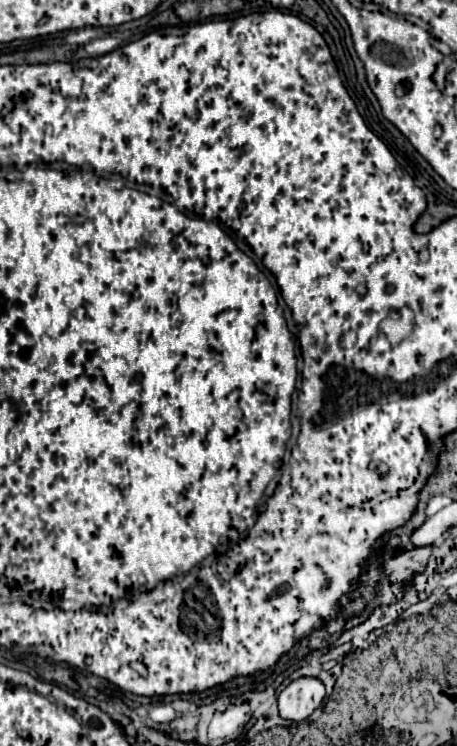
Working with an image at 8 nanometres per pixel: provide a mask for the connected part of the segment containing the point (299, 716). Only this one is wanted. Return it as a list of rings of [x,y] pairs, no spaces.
[[[301,677],[279,695],[279,715],[287,721],[307,719],[325,697],[325,687],[319,679]]]

